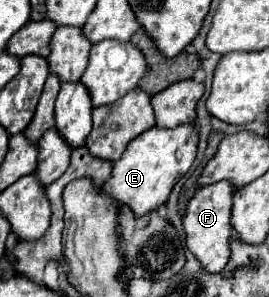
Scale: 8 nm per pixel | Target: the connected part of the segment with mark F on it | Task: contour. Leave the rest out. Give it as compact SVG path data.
M229 181L205 185L193 195L193 199L187 205L187 213L183 217L183 227L187 233L187 247L195 253L195 257L199 257L201 265L211 273L221 271L227 265L229 255L231 255L229 239L231 239L233 227L229 221L231 221L233 193L235 193L235 187Z

